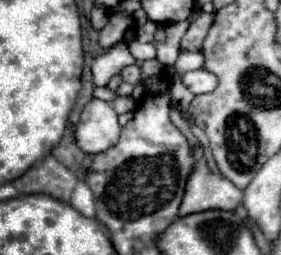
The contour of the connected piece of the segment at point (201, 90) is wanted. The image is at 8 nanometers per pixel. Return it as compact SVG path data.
M191 70L185 72L181 76L181 82L193 92L193 94L205 94L205 92L213 92L213 88L217 88L217 76L213 76L211 72L201 70Z

